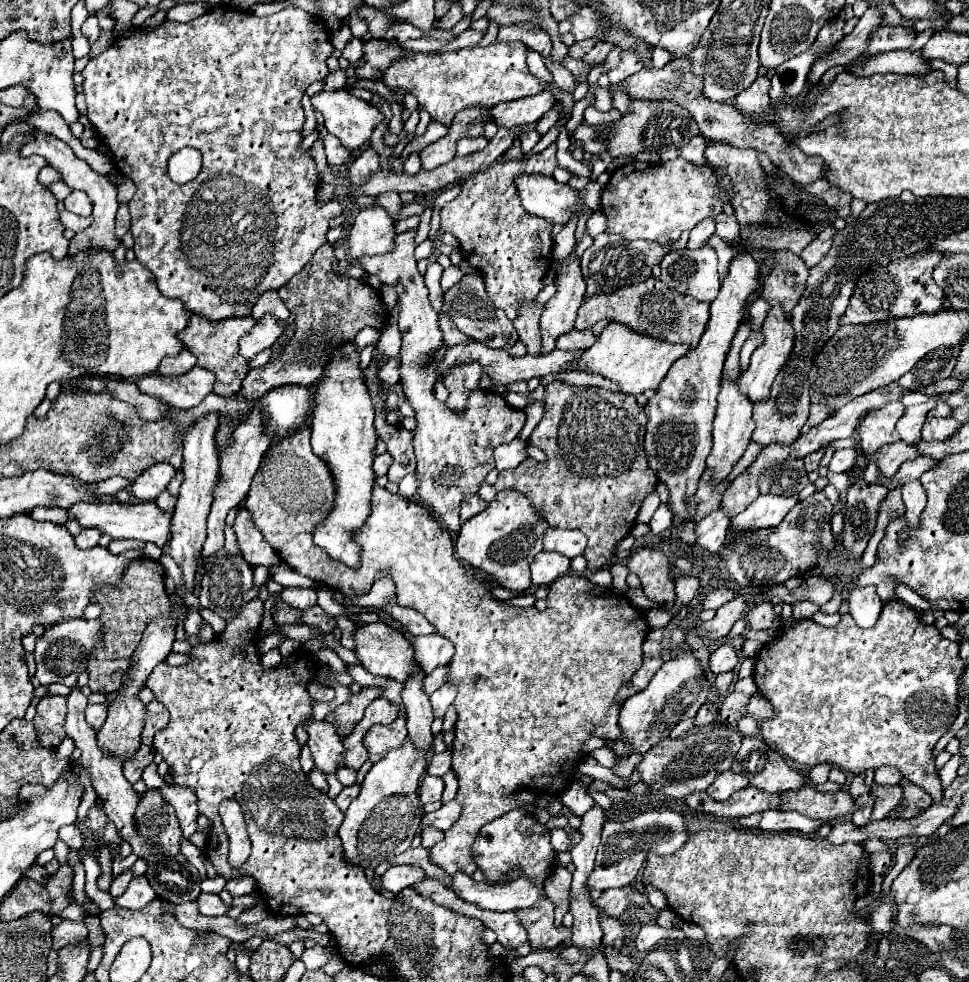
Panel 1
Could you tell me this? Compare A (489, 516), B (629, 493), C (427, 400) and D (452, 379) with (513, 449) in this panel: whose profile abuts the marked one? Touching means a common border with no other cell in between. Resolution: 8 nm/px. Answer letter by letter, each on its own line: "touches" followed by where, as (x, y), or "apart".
A: apart
B: touches (515, 467)
C: touches (496, 447)
D: apart

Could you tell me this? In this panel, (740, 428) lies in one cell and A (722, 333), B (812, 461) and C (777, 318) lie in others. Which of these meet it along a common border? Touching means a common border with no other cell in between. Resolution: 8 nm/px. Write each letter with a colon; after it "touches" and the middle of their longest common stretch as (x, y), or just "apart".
A: touches (712, 423)
B: apart
C: touches (743, 394)

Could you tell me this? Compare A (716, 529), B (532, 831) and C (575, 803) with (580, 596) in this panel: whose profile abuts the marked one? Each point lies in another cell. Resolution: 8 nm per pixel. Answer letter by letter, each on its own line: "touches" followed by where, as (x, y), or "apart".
A: apart
B: touches (483, 827)
C: touches (566, 787)

